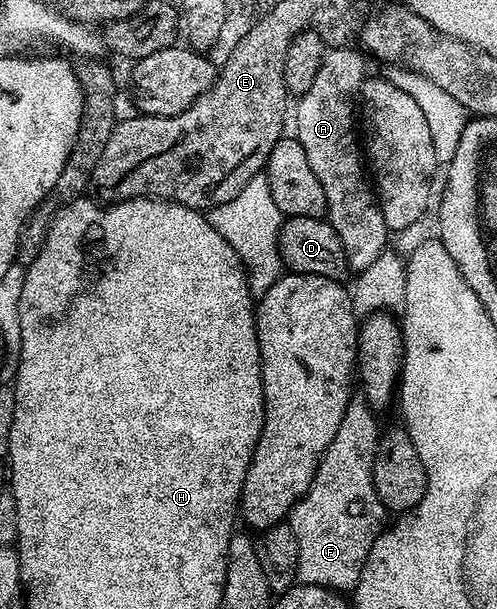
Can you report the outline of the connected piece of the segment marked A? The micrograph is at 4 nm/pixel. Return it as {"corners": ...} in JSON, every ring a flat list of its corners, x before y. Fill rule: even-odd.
{"corners":[[330,48,319,71,315,71,315,81,309,90,296,98,295,136,303,151,307,151,307,163,311,163,315,179,323,183,328,223,335,235,339,235,339,243,343,243,343,251,353,271,366,269,375,263,375,259,386,252,385,240,391,237,363,164,362,150,361,153,357,150,357,137,353,134,353,101,355,105,367,76,364,60,360,48]]}

